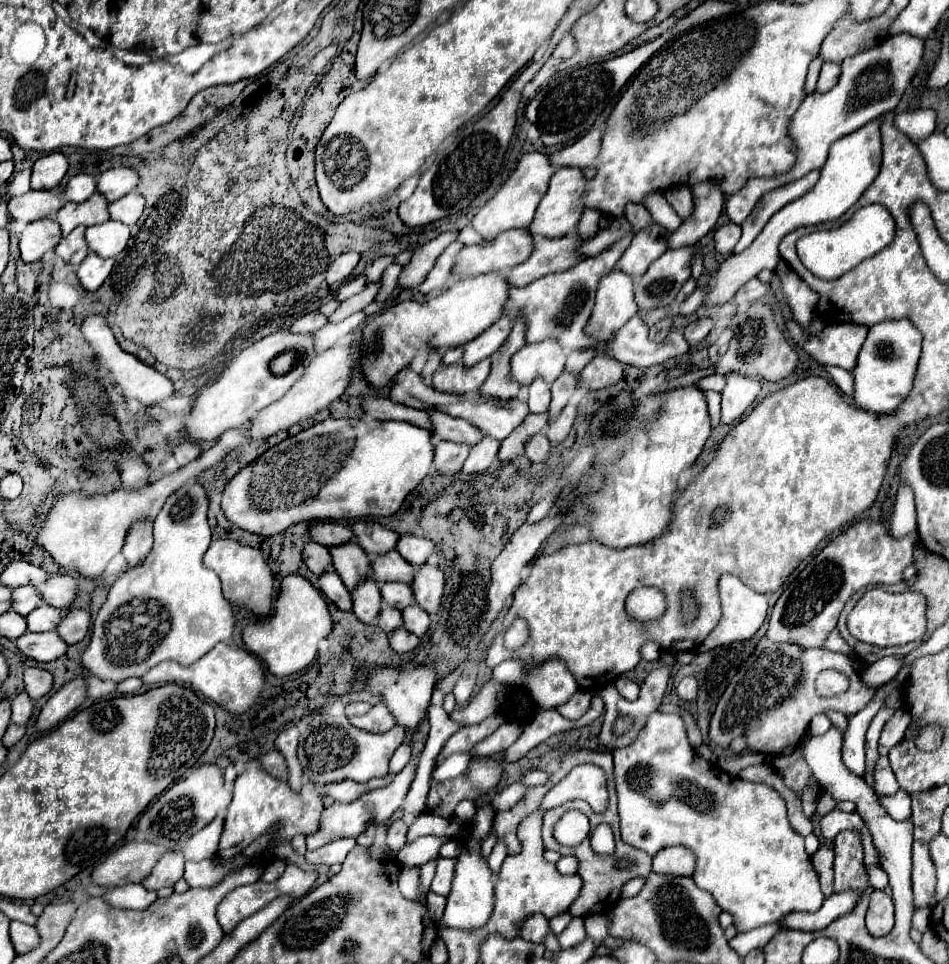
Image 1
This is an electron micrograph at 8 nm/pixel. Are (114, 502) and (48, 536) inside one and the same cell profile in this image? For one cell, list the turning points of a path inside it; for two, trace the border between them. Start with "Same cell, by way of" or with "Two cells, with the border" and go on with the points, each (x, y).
Same cell, by way of (63, 533)

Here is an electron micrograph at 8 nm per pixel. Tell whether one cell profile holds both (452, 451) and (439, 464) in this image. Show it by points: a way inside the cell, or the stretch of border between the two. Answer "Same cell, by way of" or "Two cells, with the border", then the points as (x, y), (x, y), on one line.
Same cell, by way of (440, 462)

